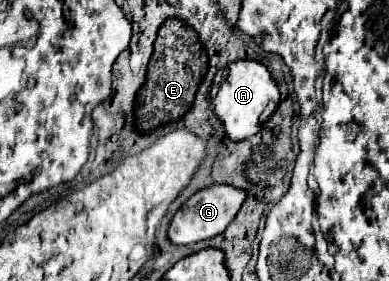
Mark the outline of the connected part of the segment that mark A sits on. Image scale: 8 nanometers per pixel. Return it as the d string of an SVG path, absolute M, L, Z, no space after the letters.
M240 60L240 62L232 62L228 68L230 68L230 76L222 82L220 92L210 102L212 102L218 118L224 122L228 138L238 142L238 140L246 140L260 132L260 128L262 128L260 116L268 102L276 102L276 104L280 102L280 90L276 86L276 82L272 80L270 72L266 70L266 66L260 62Z

